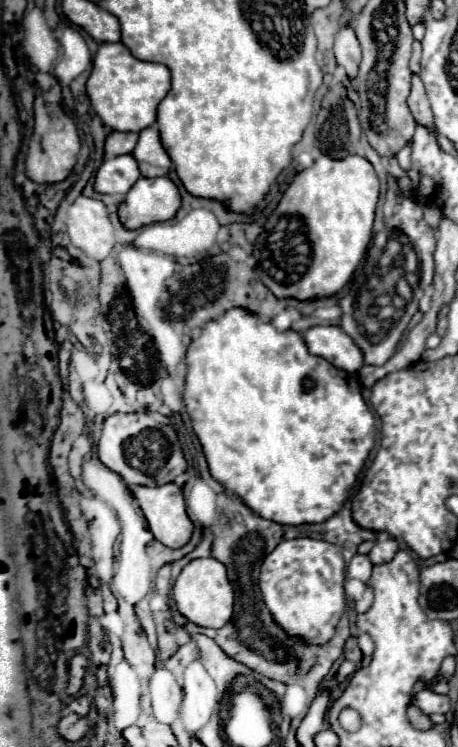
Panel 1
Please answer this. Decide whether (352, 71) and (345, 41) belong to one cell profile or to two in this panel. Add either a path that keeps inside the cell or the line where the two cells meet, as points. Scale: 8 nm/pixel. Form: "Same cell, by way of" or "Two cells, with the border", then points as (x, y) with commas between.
Same cell, by way of (341, 56)

